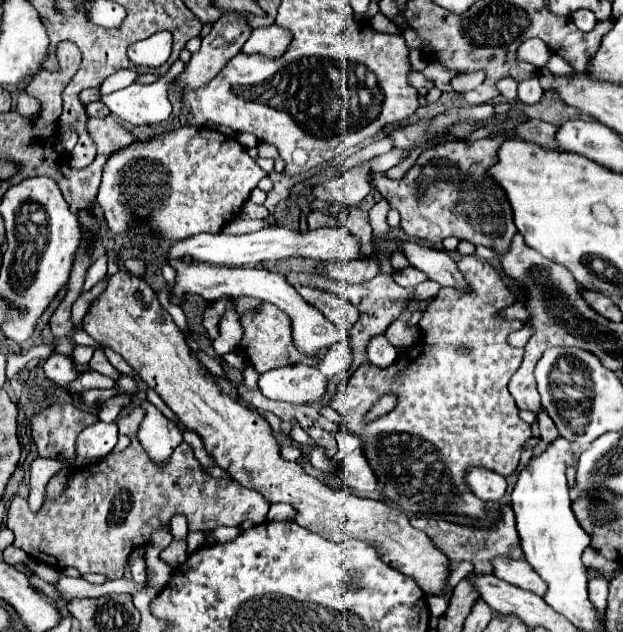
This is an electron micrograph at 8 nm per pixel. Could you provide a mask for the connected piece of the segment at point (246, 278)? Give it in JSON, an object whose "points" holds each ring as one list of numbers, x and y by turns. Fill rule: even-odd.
{"points":[[169,259,167,263,177,271,177,283,175,283,171,298,173,305,178,306,185,293,201,295,207,301,217,301,221,297,239,297,239,295,269,301,293,319,293,339,305,355,315,355,319,349,351,337,351,333,339,331,337,327,333,327,333,323,329,323,315,307,309,307,281,273,273,273,267,269,249,269,249,267,215,267,215,265,207,265,199,261,185,263,183,259]]}

